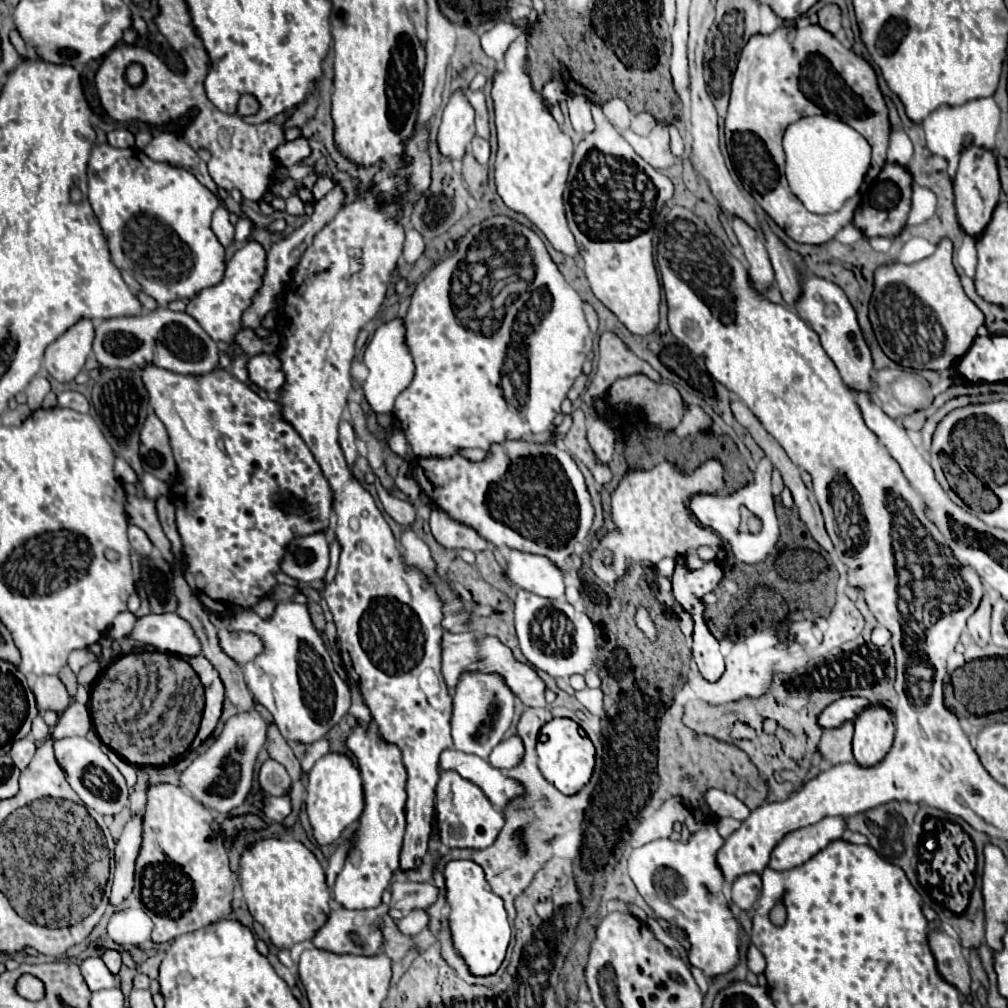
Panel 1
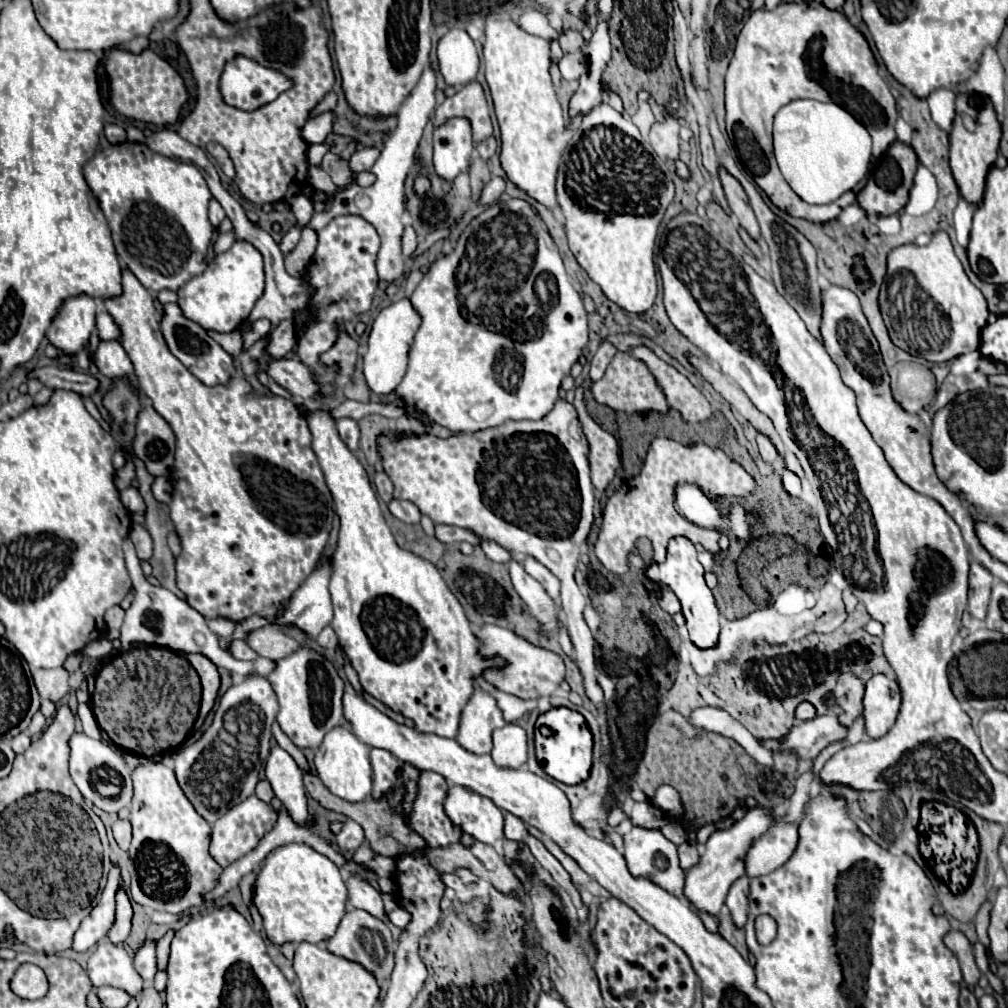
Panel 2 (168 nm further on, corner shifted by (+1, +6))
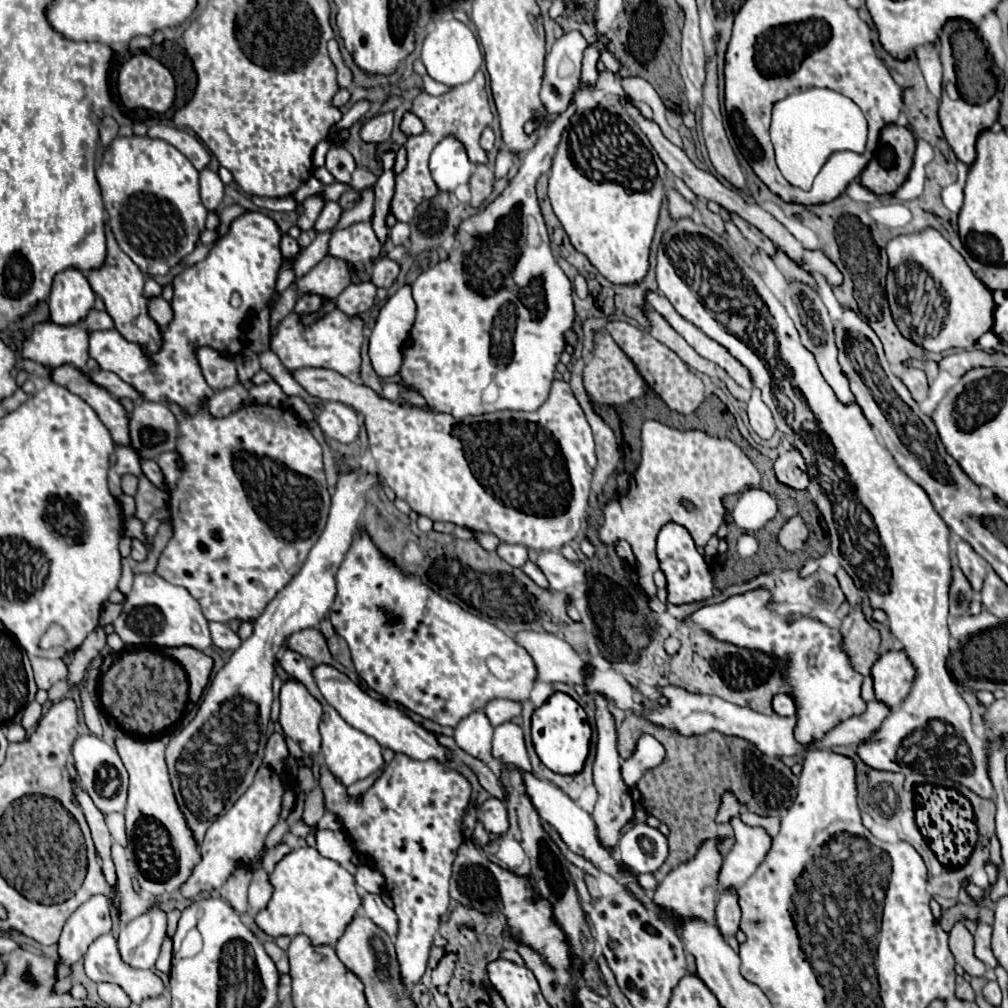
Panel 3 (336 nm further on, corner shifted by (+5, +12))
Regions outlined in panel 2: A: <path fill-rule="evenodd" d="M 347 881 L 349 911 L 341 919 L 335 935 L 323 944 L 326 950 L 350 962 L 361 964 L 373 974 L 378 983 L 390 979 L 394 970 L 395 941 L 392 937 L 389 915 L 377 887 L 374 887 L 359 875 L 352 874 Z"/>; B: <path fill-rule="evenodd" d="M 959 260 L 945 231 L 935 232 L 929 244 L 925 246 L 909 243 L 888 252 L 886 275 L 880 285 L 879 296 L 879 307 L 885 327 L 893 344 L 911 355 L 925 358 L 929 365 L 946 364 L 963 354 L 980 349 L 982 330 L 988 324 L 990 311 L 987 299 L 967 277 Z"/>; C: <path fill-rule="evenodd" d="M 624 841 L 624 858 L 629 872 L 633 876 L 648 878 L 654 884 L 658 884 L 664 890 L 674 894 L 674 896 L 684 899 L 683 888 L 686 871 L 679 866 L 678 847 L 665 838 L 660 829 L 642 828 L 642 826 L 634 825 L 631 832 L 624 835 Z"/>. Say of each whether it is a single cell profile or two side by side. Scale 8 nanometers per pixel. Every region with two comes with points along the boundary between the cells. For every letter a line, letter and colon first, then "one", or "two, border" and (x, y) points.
A: two, border (349, 908), (364, 909), (387, 925)
B: one
C: one

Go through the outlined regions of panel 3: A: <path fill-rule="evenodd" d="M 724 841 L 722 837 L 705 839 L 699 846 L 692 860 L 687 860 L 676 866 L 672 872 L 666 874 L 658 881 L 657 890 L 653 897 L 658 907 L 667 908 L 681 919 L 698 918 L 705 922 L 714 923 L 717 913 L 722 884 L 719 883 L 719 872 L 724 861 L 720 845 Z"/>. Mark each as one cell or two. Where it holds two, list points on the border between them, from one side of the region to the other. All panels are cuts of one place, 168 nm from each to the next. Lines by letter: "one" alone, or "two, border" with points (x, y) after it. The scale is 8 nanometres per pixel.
A: one

